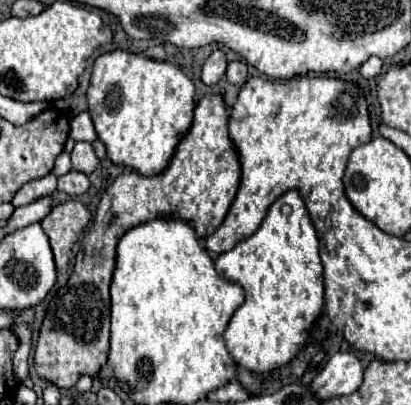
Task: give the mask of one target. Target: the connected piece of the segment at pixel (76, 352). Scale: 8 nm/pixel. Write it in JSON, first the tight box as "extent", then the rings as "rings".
{"extent":[33,95,241,389],"rings":[[[205,95],[195,107],[193,125],[191,125],[187,137],[181,139],[169,167],[161,175],[145,177],[145,175],[139,175],[137,171],[129,169],[129,171],[121,173],[105,189],[105,193],[99,201],[99,207],[97,207],[95,225],[83,239],[81,261],[75,267],[75,275],[71,275],[67,285],[61,287],[57,291],[57,295],[49,301],[47,315],[39,329],[39,339],[37,339],[37,347],[35,347],[35,357],[33,357],[37,375],[41,379],[57,385],[59,389],[73,389],[75,383],[79,381],[79,377],[83,377],[83,375],[97,377],[101,367],[107,363],[107,355],[109,355],[109,317],[111,317],[109,285],[111,285],[111,277],[113,277],[117,243],[119,243],[121,235],[125,235],[125,231],[129,231],[141,223],[147,223],[147,221],[159,219],[159,217],[161,219],[173,217],[173,219],[185,219],[197,231],[197,237],[205,239],[223,223],[223,219],[231,207],[231,201],[237,193],[239,179],[241,179],[241,165],[239,165],[237,151],[233,149],[233,143],[229,139],[227,111],[225,111],[223,97]]]}

